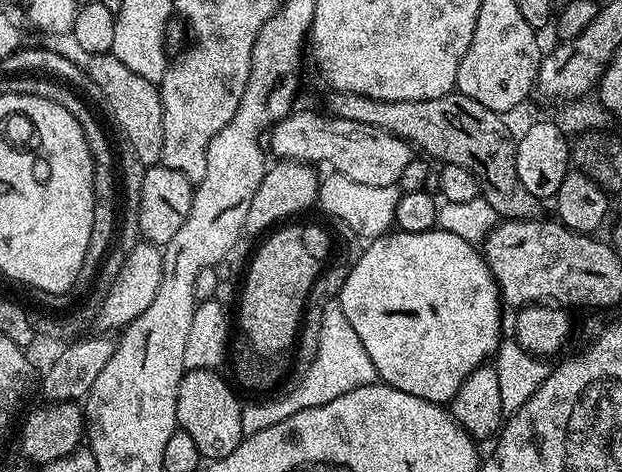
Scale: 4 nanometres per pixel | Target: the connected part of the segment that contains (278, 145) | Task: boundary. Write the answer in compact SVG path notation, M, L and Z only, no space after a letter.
M299 109L277 121L267 134L266 145L273 158L305 163L325 161L329 170L370 187L399 185L406 163L414 160L413 146L390 131L382 131L382 127L370 127L370 123L354 123L323 112Z

